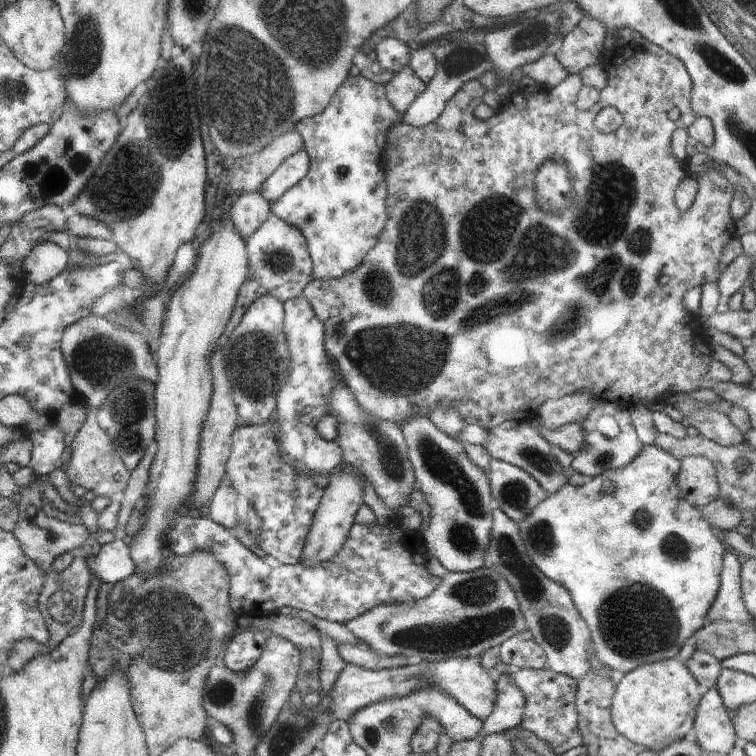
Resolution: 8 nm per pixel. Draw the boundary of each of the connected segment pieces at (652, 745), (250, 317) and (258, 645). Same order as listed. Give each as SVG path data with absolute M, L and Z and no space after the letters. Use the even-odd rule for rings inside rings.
M676 658L637 666L629 673L621 675L611 703L611 719L616 730L628 740L640 746L641 749L646 748L659 753L673 742L684 739L686 733L692 730L697 706L702 697L698 688L695 676L685 663Z
M265 294L257 298L244 313L240 322L230 333L228 342L223 346L224 366L231 393L237 408L239 421L244 424L257 423L260 420L267 422L274 418L276 412L277 392L289 377L291 358L286 335L284 334L285 310L280 299L273 294Z
M239 629L228 642L220 662L234 673L243 673L260 658L266 641L262 631Z

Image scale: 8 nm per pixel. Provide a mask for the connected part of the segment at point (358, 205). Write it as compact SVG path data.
M357 75L346 77L320 114L303 118L295 124L294 130L302 137L304 150L310 159L310 170L296 186L270 205L272 213L295 226L307 240L313 262L313 279L339 279L346 273L351 273L361 265L368 251L376 244L387 221L384 204L387 184L381 156L387 144L388 131L392 125L402 120L403 114L390 104L385 86Z

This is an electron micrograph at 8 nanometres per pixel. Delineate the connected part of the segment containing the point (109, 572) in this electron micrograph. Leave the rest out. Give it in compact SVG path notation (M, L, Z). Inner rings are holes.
M115 539L102 546L93 545L92 552L87 560L89 569L101 582L116 584L134 574L136 570L127 539Z

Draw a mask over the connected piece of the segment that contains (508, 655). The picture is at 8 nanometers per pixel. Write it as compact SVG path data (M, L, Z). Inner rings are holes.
M526 629L500 645L499 660L519 669L544 669L546 657L532 633Z

